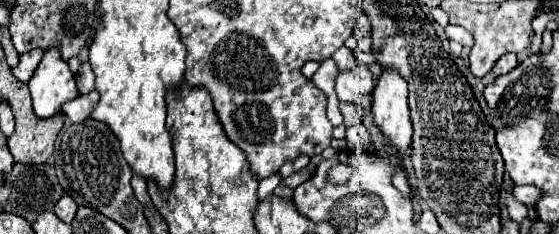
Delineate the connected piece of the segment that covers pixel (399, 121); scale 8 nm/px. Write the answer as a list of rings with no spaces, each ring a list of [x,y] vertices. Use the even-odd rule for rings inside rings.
[[[382,70],[372,92],[374,122],[396,150],[412,144],[412,122],[408,110],[406,80],[396,70]]]

